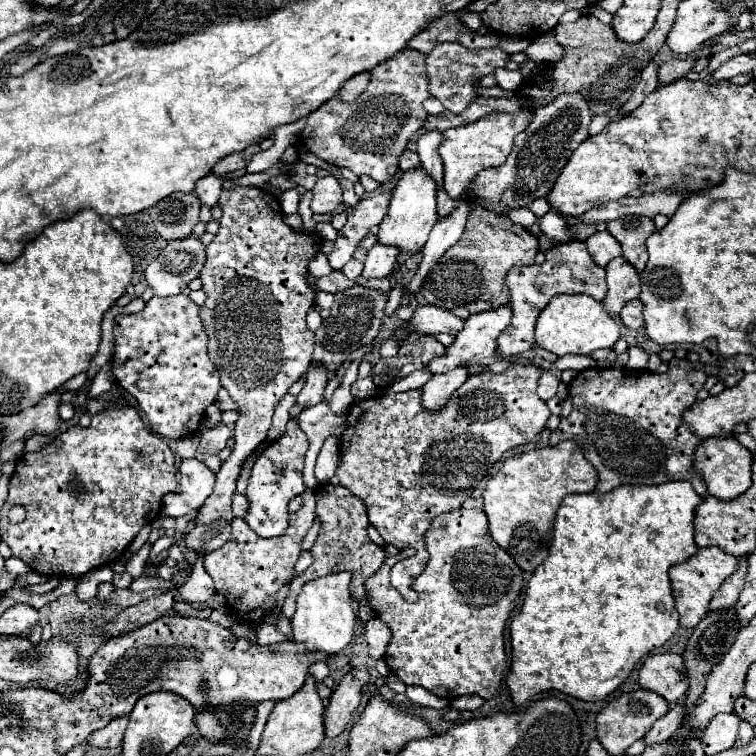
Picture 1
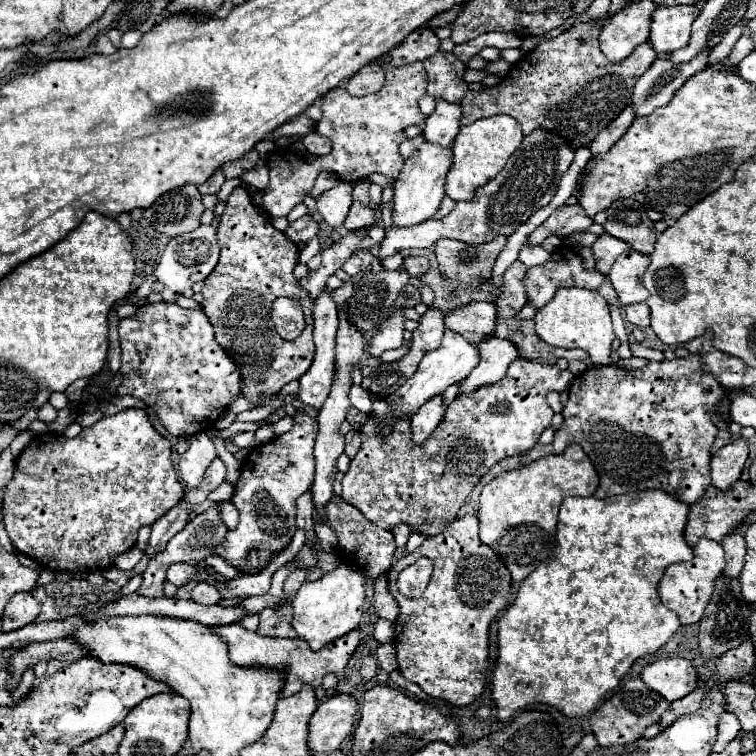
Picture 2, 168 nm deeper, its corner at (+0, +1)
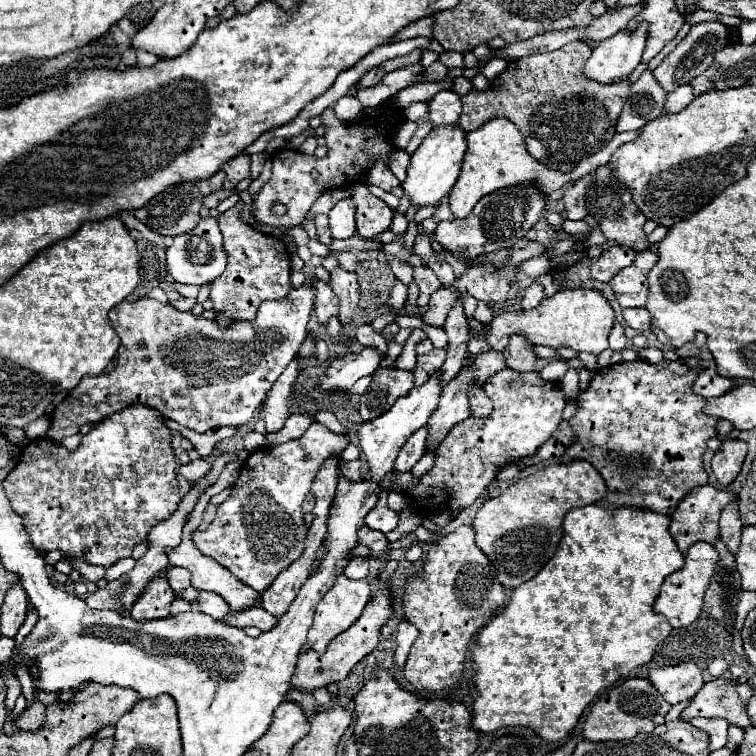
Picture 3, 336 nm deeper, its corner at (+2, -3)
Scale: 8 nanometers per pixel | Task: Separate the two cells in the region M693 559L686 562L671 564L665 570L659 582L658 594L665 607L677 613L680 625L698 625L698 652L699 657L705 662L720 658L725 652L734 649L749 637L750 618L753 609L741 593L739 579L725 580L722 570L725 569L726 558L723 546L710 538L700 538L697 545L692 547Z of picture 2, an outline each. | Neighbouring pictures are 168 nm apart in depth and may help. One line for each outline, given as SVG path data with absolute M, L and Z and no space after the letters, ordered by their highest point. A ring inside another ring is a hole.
M700 538L692 550L694 552L693 559L671 564L666 568L658 588L661 602L665 607L677 613L680 625L698 625L707 604L711 601L715 582L718 576L722 575L722 570L725 569L726 565L723 546L715 540Z
M723 575L718 576L715 582L711 601L698 623L698 652L705 662L720 658L725 652L734 649L749 637L750 618L753 609L741 593L739 579L725 580Z

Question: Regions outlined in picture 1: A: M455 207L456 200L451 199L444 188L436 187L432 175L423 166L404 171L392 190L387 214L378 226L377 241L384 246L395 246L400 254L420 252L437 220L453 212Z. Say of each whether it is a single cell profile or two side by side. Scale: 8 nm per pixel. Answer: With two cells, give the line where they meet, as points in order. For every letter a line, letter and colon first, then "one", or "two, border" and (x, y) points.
A: two, border (438, 189), (435, 193), (435, 204), (436, 212), (440, 217)

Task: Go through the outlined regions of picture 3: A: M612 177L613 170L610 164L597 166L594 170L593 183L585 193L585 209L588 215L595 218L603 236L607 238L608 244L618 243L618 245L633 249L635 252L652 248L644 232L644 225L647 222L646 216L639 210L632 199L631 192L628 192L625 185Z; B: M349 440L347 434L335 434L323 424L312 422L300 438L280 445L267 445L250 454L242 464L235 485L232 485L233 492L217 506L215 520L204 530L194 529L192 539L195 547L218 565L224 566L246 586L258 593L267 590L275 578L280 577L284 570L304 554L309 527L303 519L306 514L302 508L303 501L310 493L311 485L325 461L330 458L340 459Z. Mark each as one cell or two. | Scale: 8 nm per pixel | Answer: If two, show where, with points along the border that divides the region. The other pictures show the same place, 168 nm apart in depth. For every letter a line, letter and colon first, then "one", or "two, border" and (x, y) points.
A: one
B: one

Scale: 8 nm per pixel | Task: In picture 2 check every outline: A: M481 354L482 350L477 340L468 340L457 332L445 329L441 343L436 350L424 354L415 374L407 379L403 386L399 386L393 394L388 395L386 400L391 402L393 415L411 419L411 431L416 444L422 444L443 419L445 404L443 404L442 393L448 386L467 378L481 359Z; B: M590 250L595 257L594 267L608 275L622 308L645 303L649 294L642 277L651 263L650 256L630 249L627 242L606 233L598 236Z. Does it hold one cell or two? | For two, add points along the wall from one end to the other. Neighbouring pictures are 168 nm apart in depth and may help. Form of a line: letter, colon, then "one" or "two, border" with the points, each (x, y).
A: two, border (441, 394), (436, 393), (425, 401), (411, 417)
B: two, border (629, 249), (621, 253), (614, 260), (608, 269), (608, 274)

